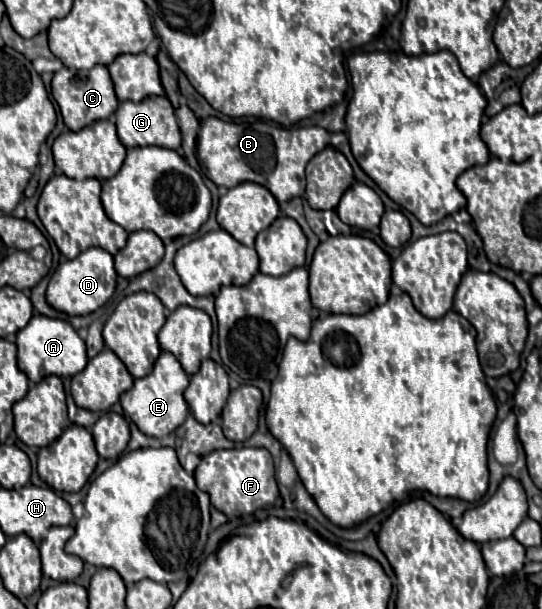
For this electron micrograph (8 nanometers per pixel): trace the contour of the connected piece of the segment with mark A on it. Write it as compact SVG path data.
M42 314L32 316L32 320L18 332L16 346L18 346L18 368L32 382L40 382L42 374L54 374L60 378L74 376L82 372L88 364L84 340L76 334L76 330L68 322L58 318L42 318Z

